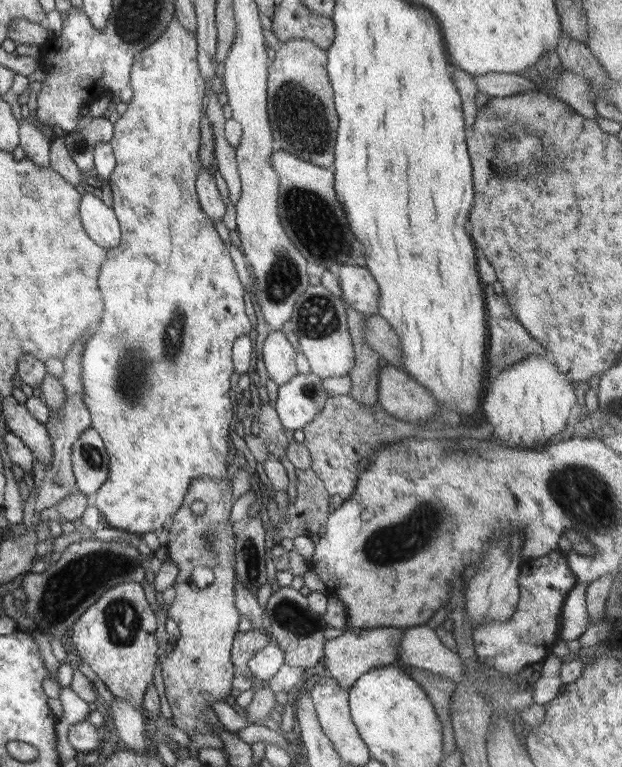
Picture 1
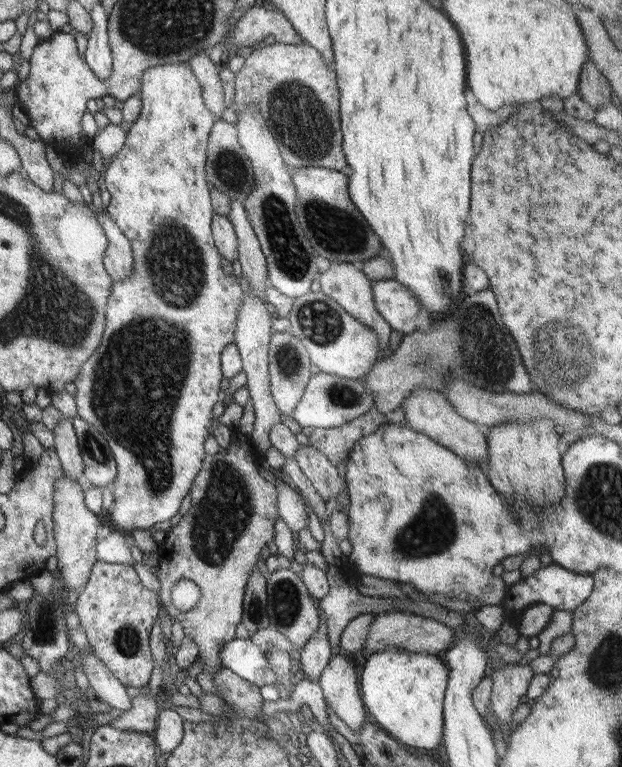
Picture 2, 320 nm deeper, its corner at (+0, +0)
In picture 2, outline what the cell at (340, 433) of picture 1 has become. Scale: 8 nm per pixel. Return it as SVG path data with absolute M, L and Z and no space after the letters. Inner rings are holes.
M401 406L387 414L381 414L374 407L341 427L313 429L307 439L314 450L323 454L333 468L337 468L337 465L347 460L355 442L375 432L379 426L397 423L404 423L404 412Z

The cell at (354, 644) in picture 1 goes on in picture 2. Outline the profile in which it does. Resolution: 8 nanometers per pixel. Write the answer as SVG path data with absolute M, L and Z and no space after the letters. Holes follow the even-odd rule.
M383 612L375 615L371 623L365 643L362 646L363 652L374 653L383 650L385 647L395 647L411 652L426 652L430 655L442 655L453 645L454 630L444 623L434 619L415 617L403 620L399 612Z

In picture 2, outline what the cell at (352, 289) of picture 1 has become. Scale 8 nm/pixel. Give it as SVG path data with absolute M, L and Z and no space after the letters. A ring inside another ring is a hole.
M377 280L370 283L377 312L393 330L404 335L412 333L419 314L418 300L397 280Z

